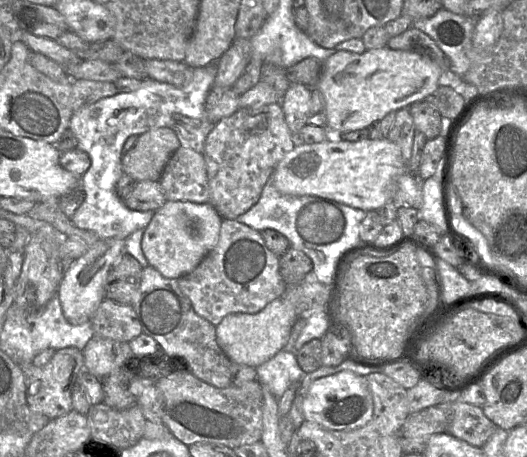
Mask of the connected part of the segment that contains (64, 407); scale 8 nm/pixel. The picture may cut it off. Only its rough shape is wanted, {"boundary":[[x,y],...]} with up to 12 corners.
{"boundary":[[82,350],[22,363],[27,402],[52,420],[73,410]]}

